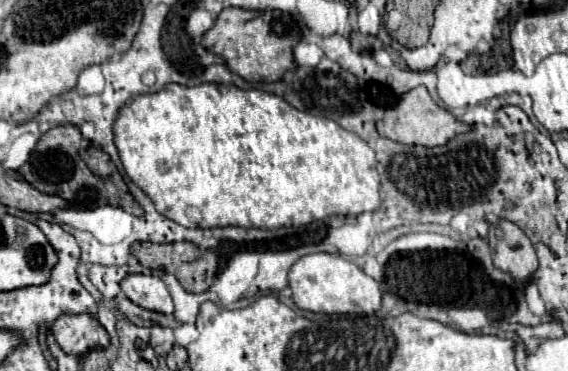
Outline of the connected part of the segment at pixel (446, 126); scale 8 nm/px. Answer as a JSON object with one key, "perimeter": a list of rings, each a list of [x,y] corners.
{"perimeter":[[[417,87],[409,93],[405,93],[401,97],[401,101],[391,107],[385,117],[377,123],[377,131],[391,139],[391,141],[397,141],[397,143],[405,143],[405,145],[423,145],[423,147],[437,147],[437,145],[443,145],[447,143],[449,139],[453,139],[455,135],[461,135],[461,133],[467,133],[471,131],[471,125],[459,121],[453,113],[449,113],[447,109],[439,107],[427,87]]]}

